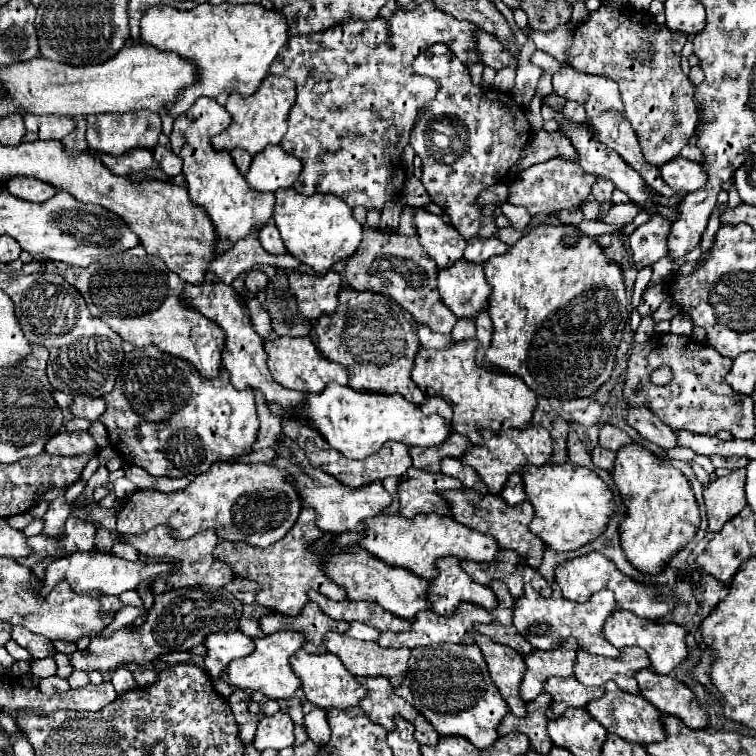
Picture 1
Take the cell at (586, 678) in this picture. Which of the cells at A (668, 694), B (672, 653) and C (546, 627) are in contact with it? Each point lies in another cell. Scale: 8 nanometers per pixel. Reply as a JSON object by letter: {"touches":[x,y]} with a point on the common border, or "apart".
{"A":{"touches":[636,678]},"B":{"touches":[642,649]},"C":{"touches":[601,655]}}

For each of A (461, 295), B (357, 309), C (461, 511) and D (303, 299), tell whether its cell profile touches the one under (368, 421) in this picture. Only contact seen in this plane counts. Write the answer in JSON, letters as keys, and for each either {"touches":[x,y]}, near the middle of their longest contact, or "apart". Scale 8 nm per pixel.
{"A":"apart","B":{"touches":[384,392]},"C":"apart","D":"apart"}

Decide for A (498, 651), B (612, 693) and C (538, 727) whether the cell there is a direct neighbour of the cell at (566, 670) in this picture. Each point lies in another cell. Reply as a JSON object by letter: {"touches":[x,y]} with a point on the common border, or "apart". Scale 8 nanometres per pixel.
{"A":{"touches":[523,681]},"B":"apart","C":{"touches":[535,697]}}

